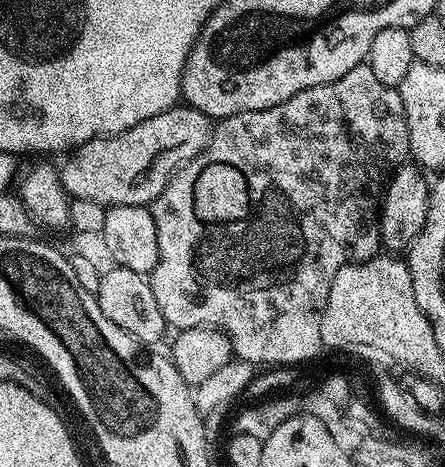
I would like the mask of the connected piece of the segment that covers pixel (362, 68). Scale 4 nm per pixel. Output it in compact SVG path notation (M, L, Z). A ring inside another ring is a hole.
M362 64L351 68L351 72L347 72L347 76L339 76L339 80L331 80L331 84L319 84L315 88L303 88L303 92L295 92L295 96L291 96L291 100L287 100L283 104L275 104L275 108L263 108L262 110L252 110L251 112L239 112L235 116L227 116L220 119L212 127L209 140L205 147L201 149L201 153L197 157L192 158L189 163L177 172L177 176L169 181L167 188L163 188L163 192L153 203L151 209L153 211L153 219L155 220L155 236L159 244L159 256L152 274L148 275L151 284L151 292L155 292L155 304L159 304L159 308L163 312L166 323L170 327L174 326L174 331L180 332L187 328L199 328L200 326L210 326L216 330L221 330L229 338L229 343L233 349L234 355L240 361L249 362L255 368L270 367L290 367L297 368L300 362L309 362L317 353L323 350L321 345L321 313L325 310L327 304L327 296L331 296L331 284L335 284L335 276L339 272L339 268L348 266L351 259L355 262L366 262L368 258L377 257L382 249L381 244L381 200L385 193L386 186L389 185L389 179L393 173L397 171L397 167L402 165L410 157L409 149L409 133L407 132L407 116L403 112L403 100L398 87L388 86L387 84L379 84L379 79L375 77L375 72L371 72L368 64Z

